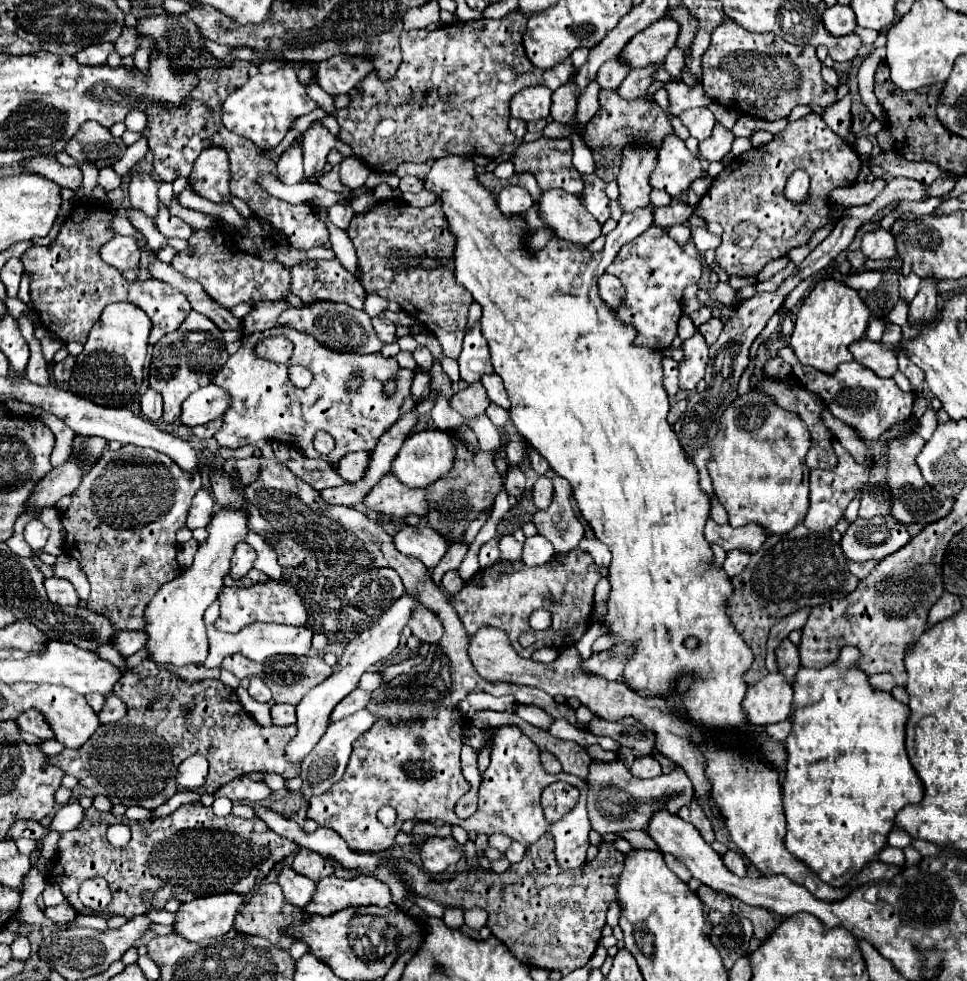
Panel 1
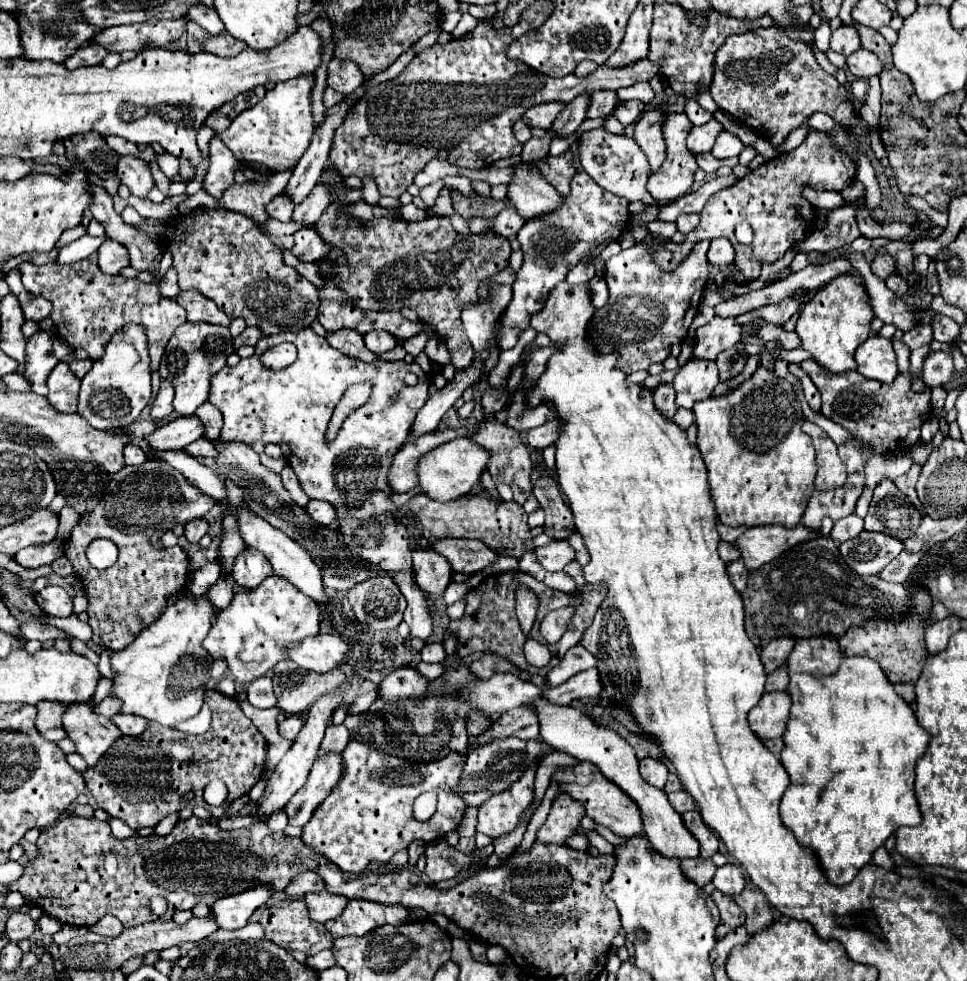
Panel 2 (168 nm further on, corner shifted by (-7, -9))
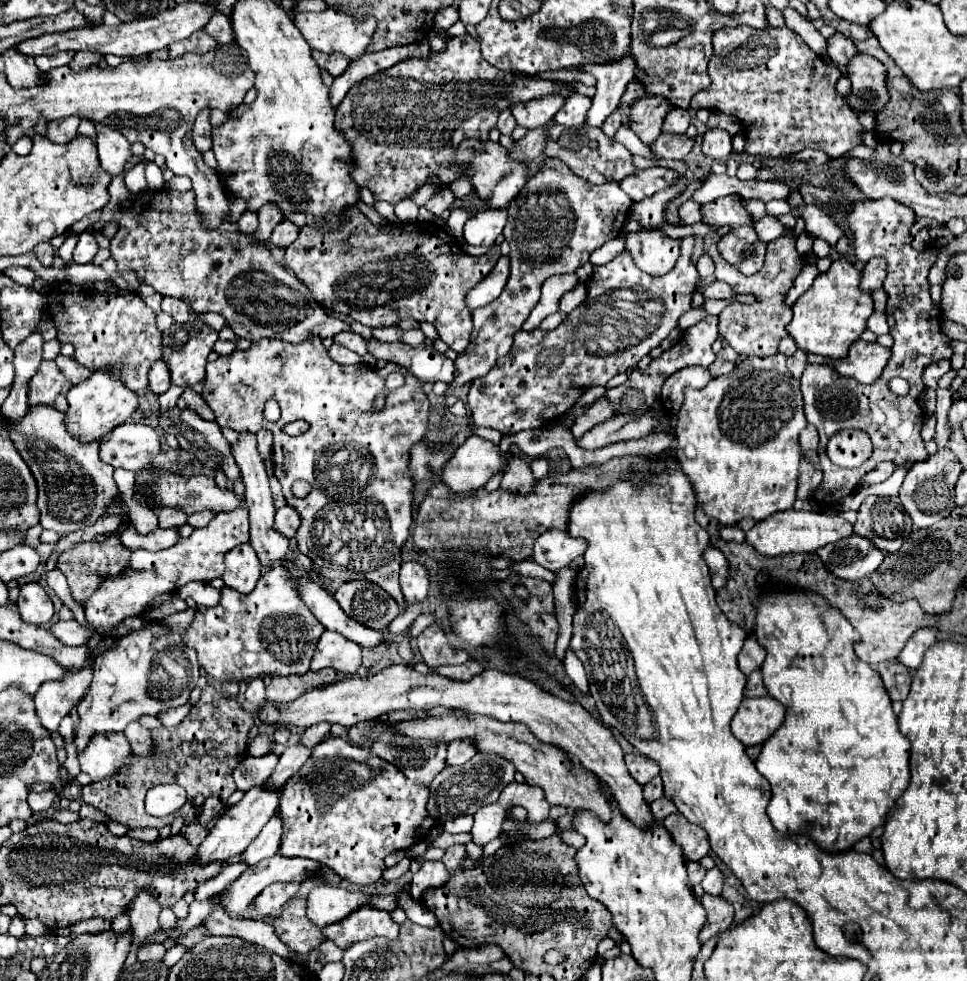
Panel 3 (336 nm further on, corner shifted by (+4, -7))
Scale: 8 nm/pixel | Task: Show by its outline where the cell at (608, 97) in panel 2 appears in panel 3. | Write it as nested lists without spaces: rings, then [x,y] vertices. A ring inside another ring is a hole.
[[[574,93],[570,99],[566,99],[566,105],[558,111],[558,117],[554,117],[554,123],[560,123],[564,127],[582,127],[586,123],[586,113],[590,109],[590,97]]]

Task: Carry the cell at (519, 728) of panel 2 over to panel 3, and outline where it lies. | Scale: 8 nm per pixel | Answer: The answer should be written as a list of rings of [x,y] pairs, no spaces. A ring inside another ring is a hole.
[[[470,737],[456,739],[448,745],[446,765],[464,765],[470,757],[474,757],[474,753],[478,753],[478,747],[474,741],[470,741]]]

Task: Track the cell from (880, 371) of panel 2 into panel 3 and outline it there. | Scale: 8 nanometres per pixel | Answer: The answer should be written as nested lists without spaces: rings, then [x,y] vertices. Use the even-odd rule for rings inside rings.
[[[862,339],[850,345],[850,355],[842,361],[826,361],[824,357],[812,353],[807,355],[808,363],[834,365],[838,373],[852,377],[858,383],[874,383],[882,375],[888,359],[890,349],[882,347],[880,343],[866,343]]]

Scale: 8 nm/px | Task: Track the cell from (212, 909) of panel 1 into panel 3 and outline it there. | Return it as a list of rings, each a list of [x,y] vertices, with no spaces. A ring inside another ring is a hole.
[[[274,855],[266,861],[260,861],[254,867],[248,867],[236,881],[232,881],[220,895],[220,905],[226,913],[238,915],[262,893],[264,887],[276,881],[304,881],[314,869],[322,869],[316,861],[306,859],[288,859]]]

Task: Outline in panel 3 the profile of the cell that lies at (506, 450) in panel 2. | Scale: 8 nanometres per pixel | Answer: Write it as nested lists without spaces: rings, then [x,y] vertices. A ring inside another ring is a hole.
[[[512,453],[512,457],[508,457],[508,467],[504,471],[500,487],[508,491],[528,493],[532,491],[532,485],[534,485],[534,475],[530,471],[530,463],[522,455]]]

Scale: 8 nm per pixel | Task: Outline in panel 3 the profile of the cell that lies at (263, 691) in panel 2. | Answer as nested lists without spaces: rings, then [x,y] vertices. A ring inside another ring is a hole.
[[[252,679],[248,683],[248,689],[246,689],[246,699],[254,705],[262,705],[266,701],[266,693],[264,693],[264,681],[262,679]]]

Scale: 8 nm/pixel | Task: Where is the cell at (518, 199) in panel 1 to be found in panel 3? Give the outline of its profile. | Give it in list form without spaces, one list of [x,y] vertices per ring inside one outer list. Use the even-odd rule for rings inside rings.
[[[484,209],[470,217],[464,225],[464,241],[468,245],[484,245],[492,247],[496,237],[502,233],[506,225],[508,213],[498,209]]]

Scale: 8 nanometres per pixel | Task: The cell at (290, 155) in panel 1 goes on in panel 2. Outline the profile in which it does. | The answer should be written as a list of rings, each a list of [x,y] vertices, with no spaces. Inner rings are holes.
[[[277,195],[269,205],[267,205],[267,215],[271,219],[277,219],[281,223],[289,223],[291,215],[293,215],[293,205],[289,201],[289,197],[285,195]]]

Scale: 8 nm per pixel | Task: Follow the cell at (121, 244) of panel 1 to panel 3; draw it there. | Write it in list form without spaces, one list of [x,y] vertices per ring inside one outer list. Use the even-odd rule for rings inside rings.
[[[88,231],[80,233],[78,245],[74,249],[74,263],[82,263],[82,265],[92,263],[96,253],[98,253],[98,241],[96,241],[96,237],[92,233],[88,233]]]

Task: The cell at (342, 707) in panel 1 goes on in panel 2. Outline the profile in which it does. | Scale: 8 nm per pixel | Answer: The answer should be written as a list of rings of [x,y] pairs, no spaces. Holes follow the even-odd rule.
[[[331,725],[327,727],[325,739],[321,741],[321,751],[343,751],[349,743],[349,731],[345,725]]]

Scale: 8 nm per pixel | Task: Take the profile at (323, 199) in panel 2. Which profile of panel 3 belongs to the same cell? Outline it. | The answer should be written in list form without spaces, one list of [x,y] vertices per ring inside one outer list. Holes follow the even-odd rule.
[[[282,219],[282,221],[274,227],[270,241],[272,241],[272,245],[288,247],[292,241],[296,241],[298,233],[300,233],[300,227],[298,227],[298,225],[294,225],[290,219]]]

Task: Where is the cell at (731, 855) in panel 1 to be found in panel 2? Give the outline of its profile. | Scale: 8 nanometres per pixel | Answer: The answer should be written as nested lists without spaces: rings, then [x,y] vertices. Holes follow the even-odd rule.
[[[727,863],[717,869],[717,873],[713,877],[713,885],[717,891],[721,891],[725,895],[737,895],[745,887],[745,877],[737,865]]]

